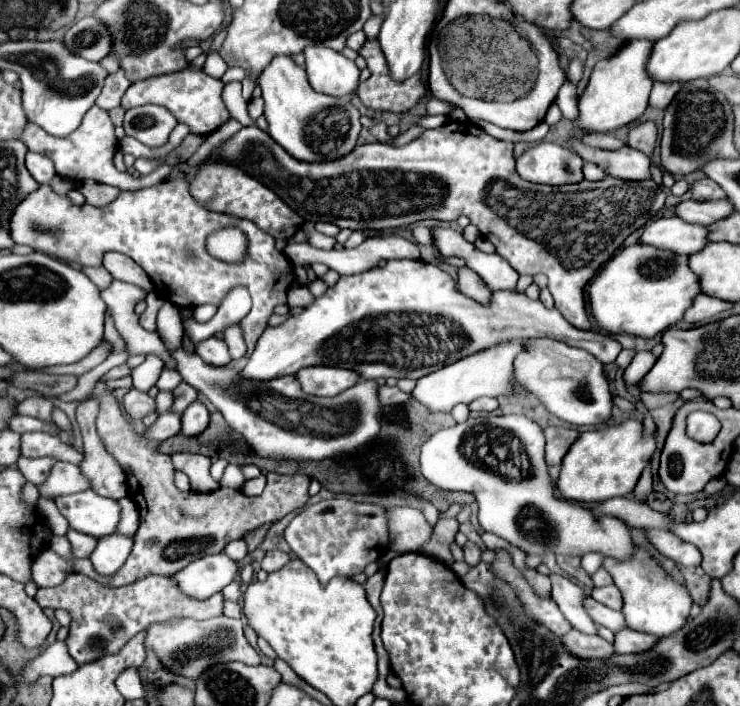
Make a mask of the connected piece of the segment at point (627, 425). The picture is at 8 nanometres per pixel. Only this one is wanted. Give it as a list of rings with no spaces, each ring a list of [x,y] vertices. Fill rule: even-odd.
[[[625,420],[619,426],[583,432],[561,462],[557,490],[569,502],[605,502],[615,496],[627,496],[633,492],[641,470],[653,452],[655,436],[643,438],[643,424],[637,420]]]

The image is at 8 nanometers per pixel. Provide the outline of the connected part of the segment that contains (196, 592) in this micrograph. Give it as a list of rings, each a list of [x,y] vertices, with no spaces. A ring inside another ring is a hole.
[[[221,552],[193,560],[189,566],[173,574],[173,580],[185,596],[203,600],[227,586],[235,578],[235,574],[237,564]]]

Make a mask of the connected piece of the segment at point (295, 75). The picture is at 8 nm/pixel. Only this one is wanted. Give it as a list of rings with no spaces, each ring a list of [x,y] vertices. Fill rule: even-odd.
[[[275,56],[269,66],[263,68],[263,72],[259,74],[259,86],[263,90],[263,100],[265,100],[265,118],[269,122],[269,136],[281,144],[291,156],[295,156],[297,160],[305,160],[305,162],[321,162],[321,160],[333,160],[339,156],[345,156],[347,152],[351,152],[355,148],[359,130],[361,130],[361,122],[359,122],[359,110],[351,106],[349,100],[345,98],[331,98],[325,94],[319,94],[311,88],[311,84],[307,82],[307,74],[301,66],[297,66],[289,56]],[[329,106],[345,106],[347,118],[349,118],[349,130],[347,134],[341,136],[339,144],[335,144],[335,150],[329,152],[327,156],[321,152],[315,152],[311,146],[307,146],[305,136],[303,136],[303,128],[307,126],[307,120],[315,114],[319,114],[321,110],[329,108]]]

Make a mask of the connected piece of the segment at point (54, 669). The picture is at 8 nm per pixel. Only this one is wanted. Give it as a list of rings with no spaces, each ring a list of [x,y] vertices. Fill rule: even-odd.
[[[57,640],[33,662],[27,662],[21,676],[25,678],[27,684],[33,684],[39,676],[53,676],[55,678],[57,674],[67,674],[67,672],[73,672],[75,668],[77,668],[77,662],[69,656],[67,644]]]

